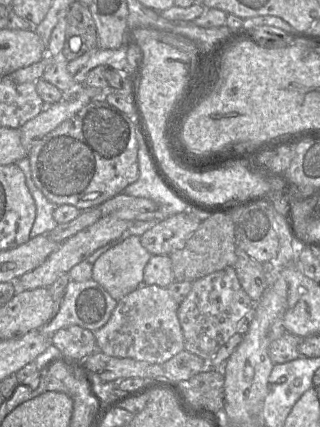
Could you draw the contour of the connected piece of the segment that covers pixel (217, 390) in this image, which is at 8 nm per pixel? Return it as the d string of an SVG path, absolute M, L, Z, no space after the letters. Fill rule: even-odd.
M205 370L178 383L192 405L223 411L225 385L223 370Z

